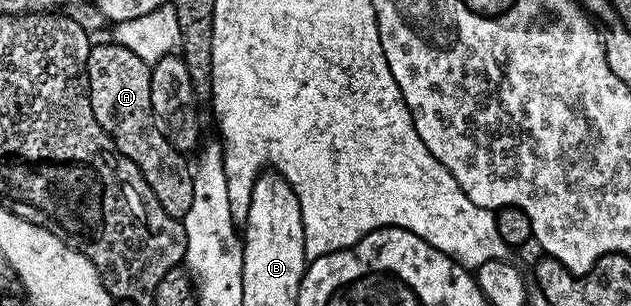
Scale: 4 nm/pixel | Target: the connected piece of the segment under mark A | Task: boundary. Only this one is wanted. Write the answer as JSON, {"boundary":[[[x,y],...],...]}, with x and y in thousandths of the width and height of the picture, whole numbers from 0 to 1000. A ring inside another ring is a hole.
{"boundary":[[[147,144],[139,163],[139,307],[149,389],[155,389],[158,412],[177,441],[187,493],[193,493],[193,507],[200,507],[200,520],[225,559],[225,585],[238,598],[238,624],[244,624],[244,650],[257,663],[257,690],[290,716],[307,654],[307,552],[301,526],[298,533],[300,516],[269,480],[257,428],[244,415],[244,363],[238,350],[241,229],[236,203],[212,180],[212,167],[200,167],[200,154],[170,144]]]}

